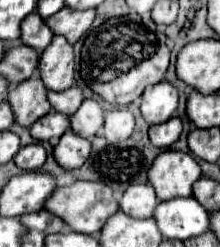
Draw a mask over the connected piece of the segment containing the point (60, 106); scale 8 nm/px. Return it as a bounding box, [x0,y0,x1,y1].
[47,86,83,116]

